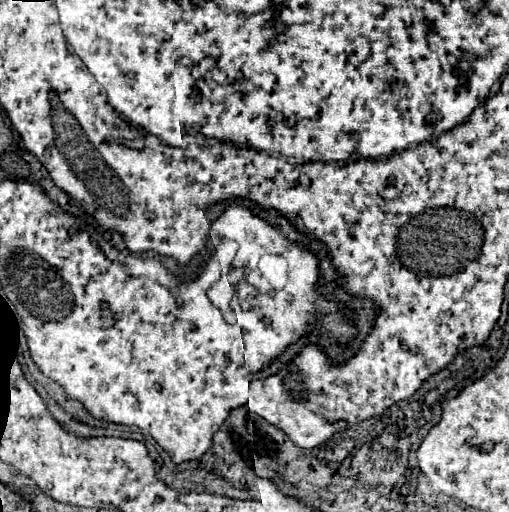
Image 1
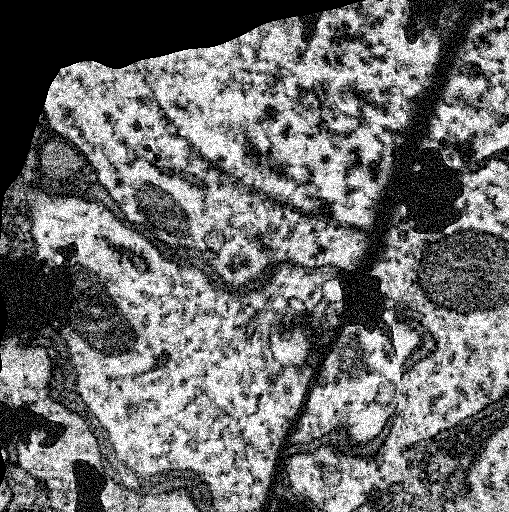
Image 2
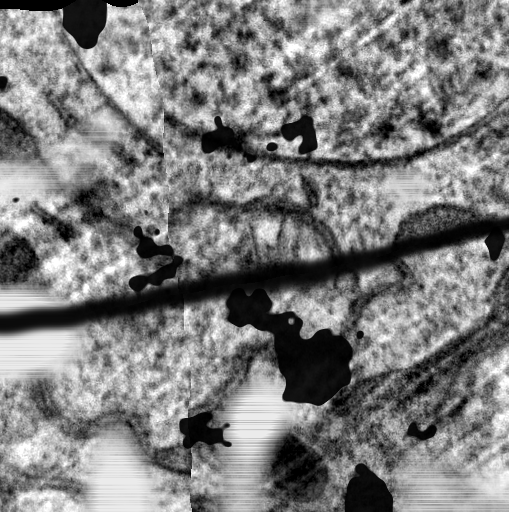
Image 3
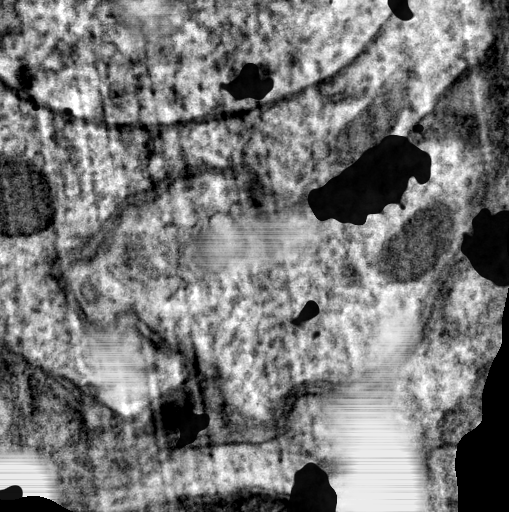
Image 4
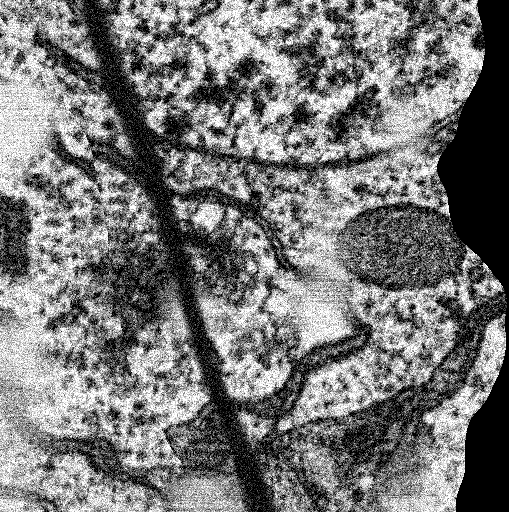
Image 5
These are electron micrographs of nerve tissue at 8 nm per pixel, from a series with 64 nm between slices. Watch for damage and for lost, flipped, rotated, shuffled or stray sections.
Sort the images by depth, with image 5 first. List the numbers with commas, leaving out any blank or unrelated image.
5, 3, 2, 4, 1

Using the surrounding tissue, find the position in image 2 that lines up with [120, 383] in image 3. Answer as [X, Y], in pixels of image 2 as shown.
[182, 452]

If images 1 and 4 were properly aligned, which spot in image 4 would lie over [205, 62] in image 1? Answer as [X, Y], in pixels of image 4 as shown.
[256, 37]

